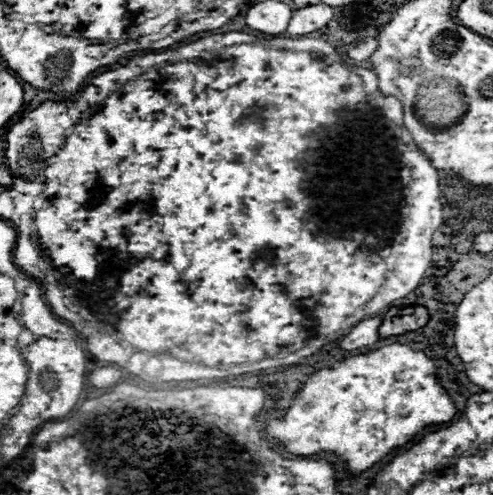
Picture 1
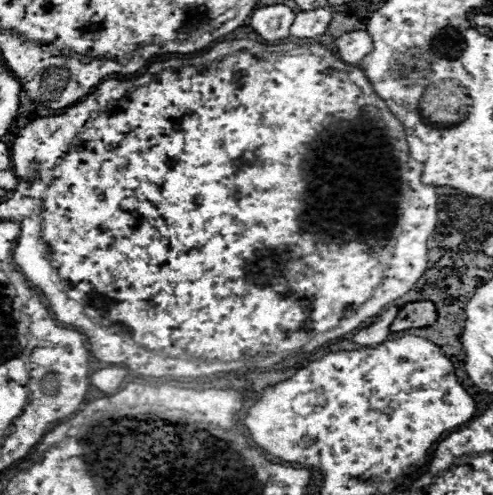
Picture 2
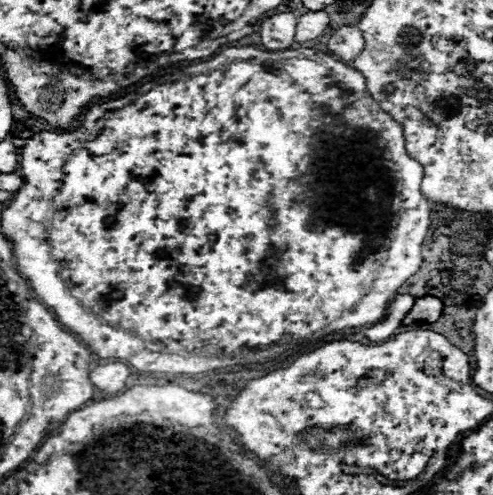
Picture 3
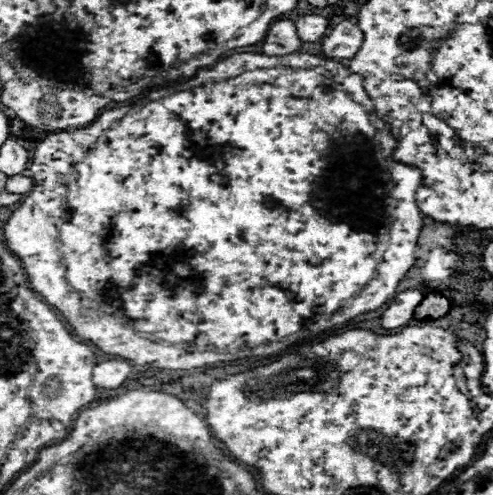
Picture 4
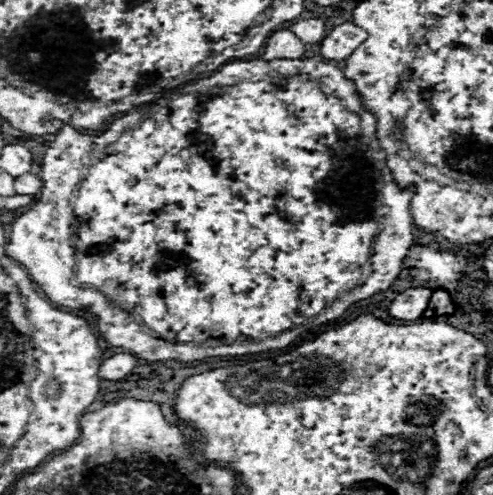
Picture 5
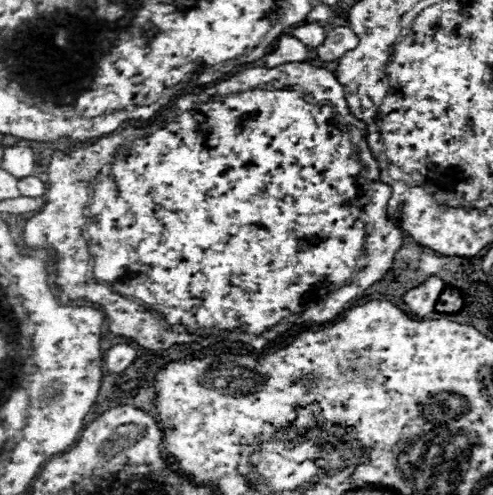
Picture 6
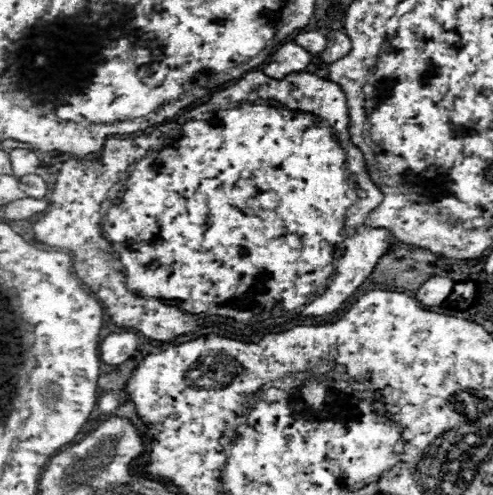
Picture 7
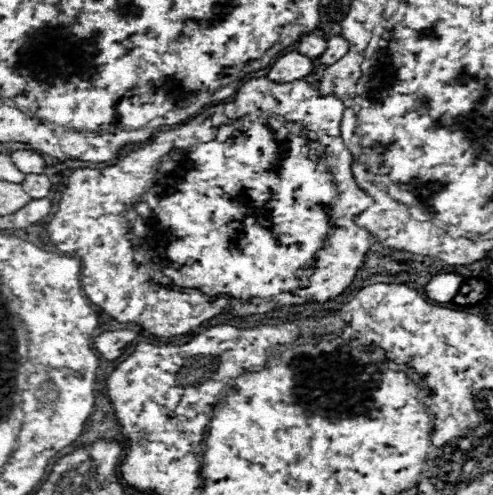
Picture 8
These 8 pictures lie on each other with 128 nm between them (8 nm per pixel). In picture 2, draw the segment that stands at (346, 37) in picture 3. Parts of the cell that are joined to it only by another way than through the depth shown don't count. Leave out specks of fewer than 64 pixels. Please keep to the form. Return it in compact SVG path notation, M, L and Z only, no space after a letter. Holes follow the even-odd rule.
M354 30L350 34L342 34L338 40L336 40L336 48L338 48L338 54L344 62L348 64L360 64L360 60L372 52L374 48L374 42L372 42L372 36L364 30Z

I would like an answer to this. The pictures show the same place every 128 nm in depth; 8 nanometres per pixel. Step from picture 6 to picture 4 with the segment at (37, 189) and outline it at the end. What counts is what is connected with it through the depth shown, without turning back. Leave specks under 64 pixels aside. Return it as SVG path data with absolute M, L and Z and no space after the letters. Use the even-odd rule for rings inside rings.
M8 176L8 182L6 182L6 190L8 192L14 192L14 194L26 194L28 190L32 188L32 180L26 178L26 176Z

